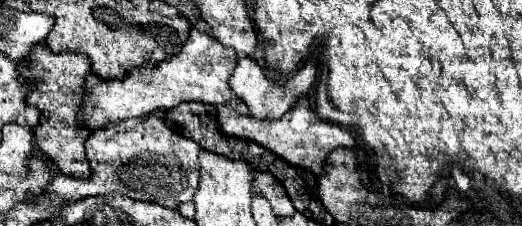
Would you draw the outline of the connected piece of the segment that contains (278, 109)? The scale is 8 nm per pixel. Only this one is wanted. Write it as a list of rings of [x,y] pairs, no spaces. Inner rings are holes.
[[[312,54],[312,56],[304,62],[304,66],[302,66],[292,78],[276,84],[274,80],[268,80],[268,78],[264,76],[264,70],[258,66],[258,62],[256,62],[254,58],[250,58],[250,56],[240,56],[240,58],[238,58],[238,66],[236,66],[236,70],[234,70],[232,78],[230,78],[230,88],[236,92],[236,96],[240,96],[240,98],[248,104],[250,116],[260,118],[260,120],[266,120],[266,118],[268,118],[268,120],[282,118],[282,116],[294,106],[294,102],[296,102],[300,96],[308,94],[308,90],[312,88],[314,80],[316,80],[316,66],[318,66],[318,60],[316,60],[316,58],[318,58],[318,54]]]

